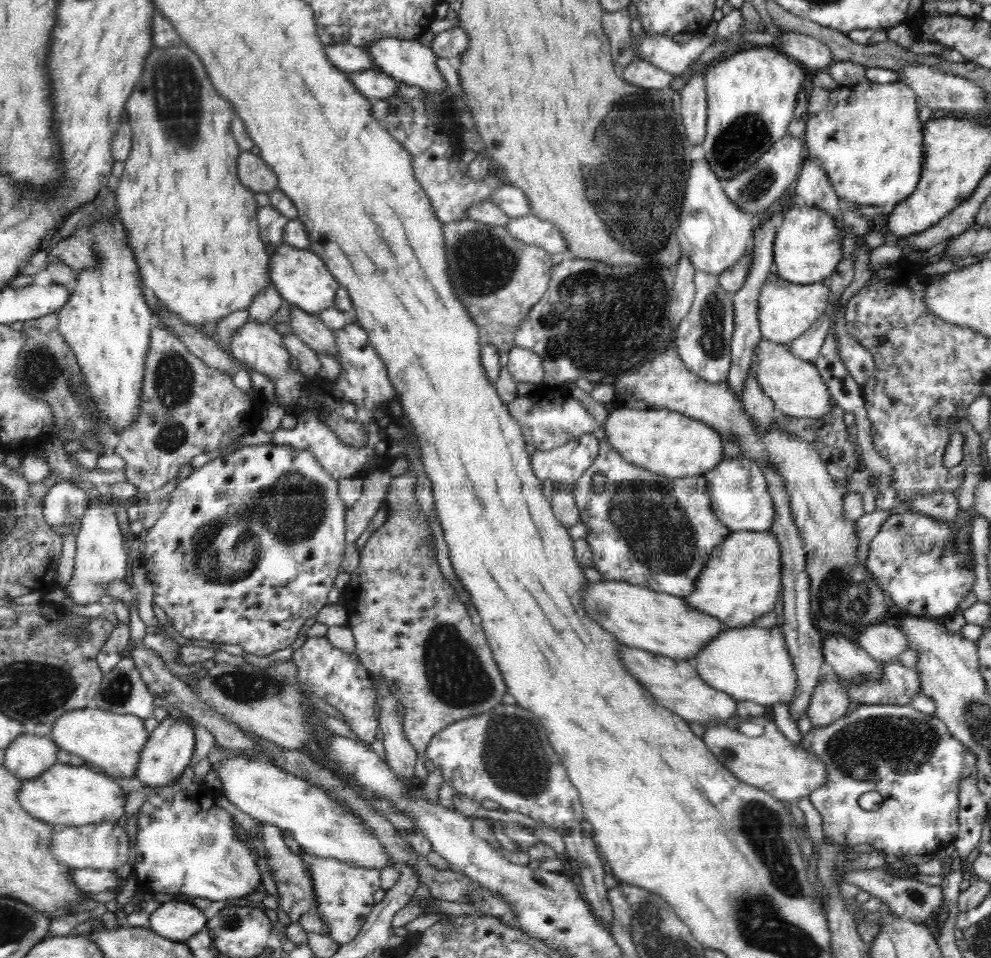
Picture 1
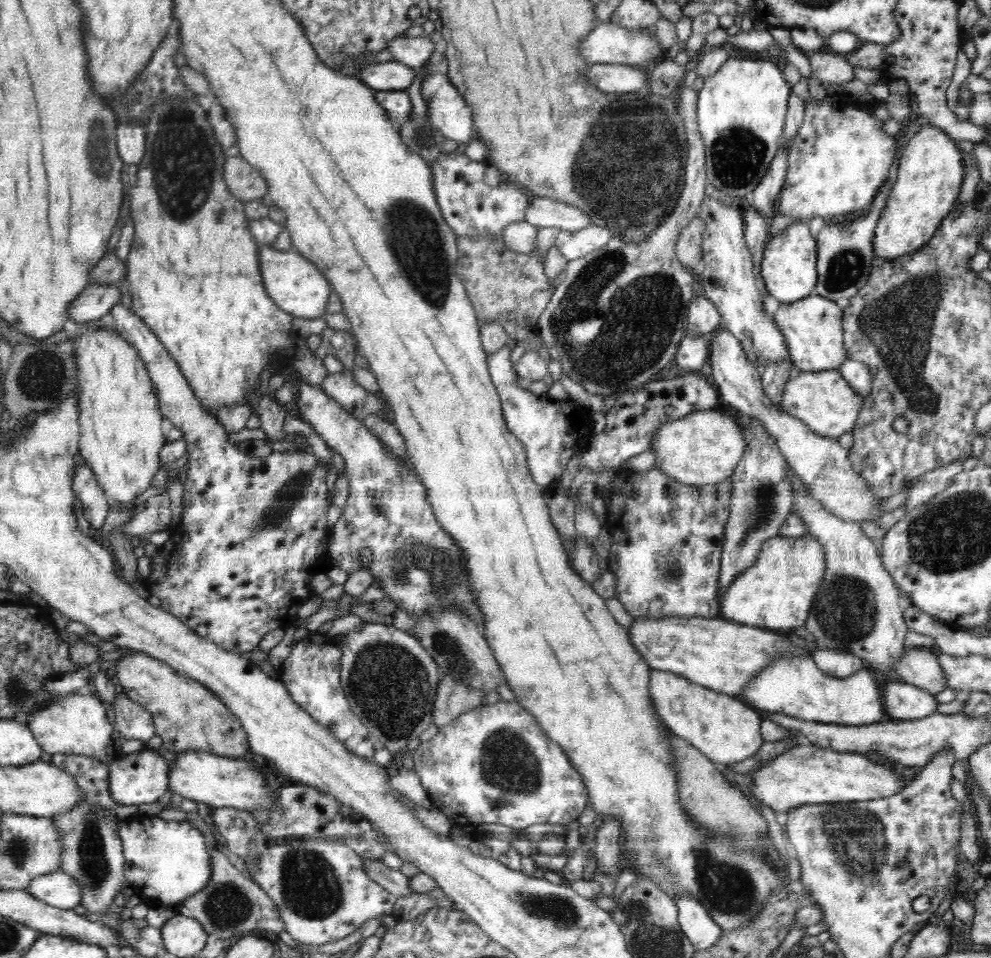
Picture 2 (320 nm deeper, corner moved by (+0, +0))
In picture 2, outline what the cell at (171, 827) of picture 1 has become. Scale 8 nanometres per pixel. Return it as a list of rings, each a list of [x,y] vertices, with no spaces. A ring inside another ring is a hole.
[[[149,816],[140,822],[123,822],[119,827],[124,850],[124,876],[136,896],[150,907],[174,906],[200,892],[210,880],[210,855],[205,837],[189,822],[166,822]]]

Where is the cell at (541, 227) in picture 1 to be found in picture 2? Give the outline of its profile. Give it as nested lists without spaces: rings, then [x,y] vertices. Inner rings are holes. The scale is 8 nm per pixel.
[[[593,224],[578,232],[561,230],[556,236],[554,245],[559,248],[564,258],[573,261],[606,246],[612,237],[610,229]]]

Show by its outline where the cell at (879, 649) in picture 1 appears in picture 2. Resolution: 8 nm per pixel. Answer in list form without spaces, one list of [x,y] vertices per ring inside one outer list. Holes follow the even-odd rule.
[[[918,647],[904,648],[904,654],[896,660],[896,677],[908,684],[927,690],[930,694],[938,694],[948,688],[948,679],[938,663],[938,655],[929,649]]]

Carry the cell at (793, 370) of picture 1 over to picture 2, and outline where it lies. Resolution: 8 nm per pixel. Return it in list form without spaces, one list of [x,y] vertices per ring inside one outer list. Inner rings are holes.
[[[838,369],[819,372],[796,371],[782,392],[781,402],[788,414],[805,422],[814,433],[836,439],[843,434],[853,433],[862,404],[862,395],[850,387]]]

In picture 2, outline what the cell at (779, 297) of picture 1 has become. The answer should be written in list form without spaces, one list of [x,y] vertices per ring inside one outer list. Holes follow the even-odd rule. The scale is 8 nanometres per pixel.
[[[811,294],[794,303],[780,304],[773,318],[784,334],[795,371],[839,370],[847,360],[843,340],[843,310],[836,303],[825,297]]]

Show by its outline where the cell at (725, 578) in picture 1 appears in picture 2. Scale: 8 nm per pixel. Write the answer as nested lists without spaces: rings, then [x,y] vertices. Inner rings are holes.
[[[806,534],[796,538],[776,536],[762,544],[754,566],[748,568],[720,598],[722,616],[736,623],[774,631],[802,627],[826,573],[824,547]]]

